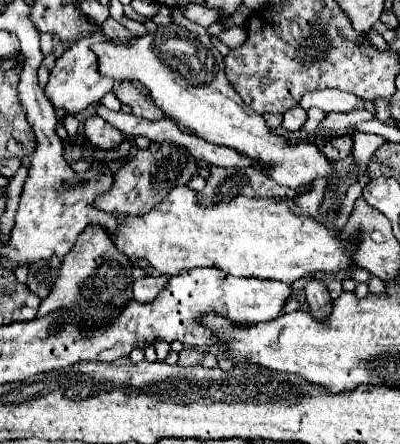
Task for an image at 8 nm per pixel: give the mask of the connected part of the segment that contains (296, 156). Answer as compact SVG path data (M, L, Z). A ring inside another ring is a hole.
M160 25L152 33L136 37L130 45L116 41L96 43L94 53L98 55L102 75L112 77L118 83L126 79L140 81L148 89L154 103L182 127L192 129L198 137L210 143L224 145L242 155L258 159L270 167L268 175L274 177L278 185L298 189L302 185L310 185L316 177L332 177L334 167L318 147L308 143L288 147L282 137L270 133L270 127L264 123L262 115L242 101L226 79L224 59L210 41L206 29L192 31L180 25Z

